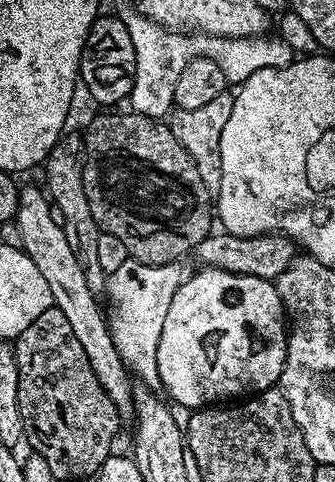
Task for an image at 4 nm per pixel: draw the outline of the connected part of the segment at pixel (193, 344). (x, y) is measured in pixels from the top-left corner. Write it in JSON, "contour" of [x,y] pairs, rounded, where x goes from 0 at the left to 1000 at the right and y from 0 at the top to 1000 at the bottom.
{"contour":[[[630,552],[597,562],[609,564],[564,581],[558,575],[519,610],[519,627],[507,627],[496,670],[484,676],[484,701],[472,701],[475,803],[501,811],[499,828],[516,840],[540,838],[558,851],[645,842],[690,832],[681,830],[690,822],[728,826],[791,813],[848,774],[860,732],[848,629],[815,583],[734,568],[687,568]]]}

